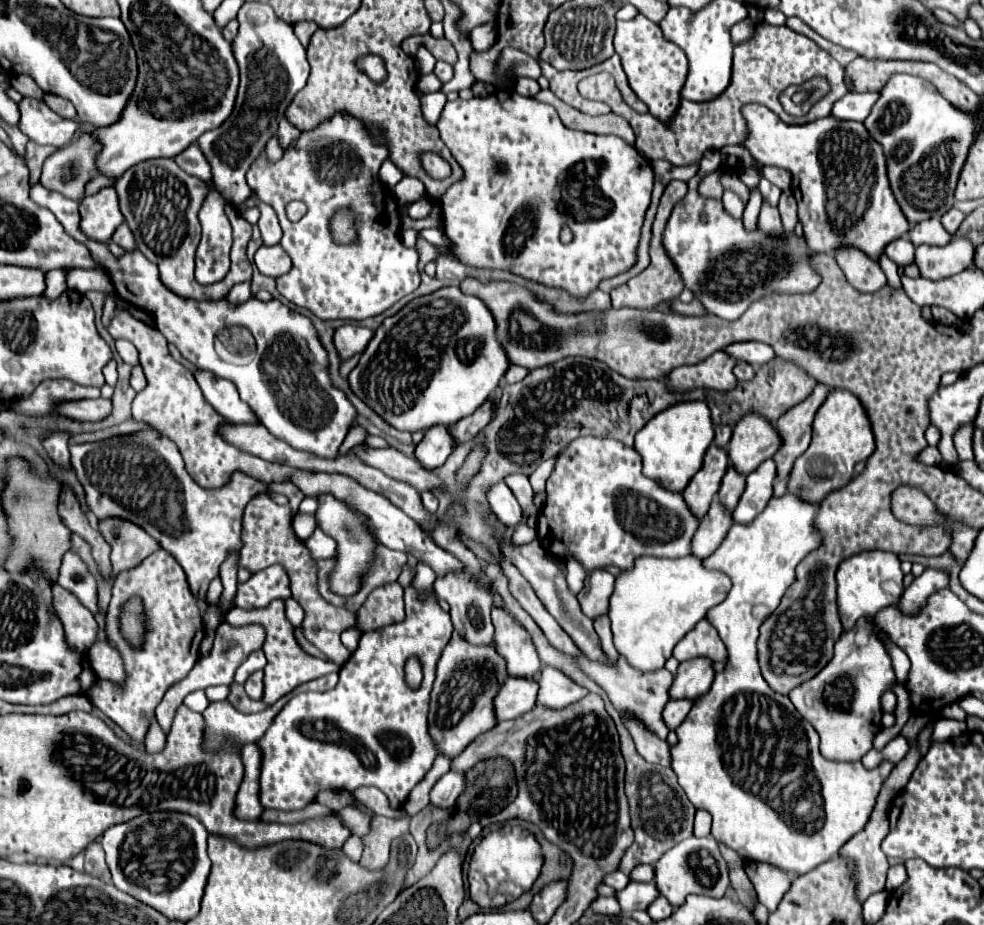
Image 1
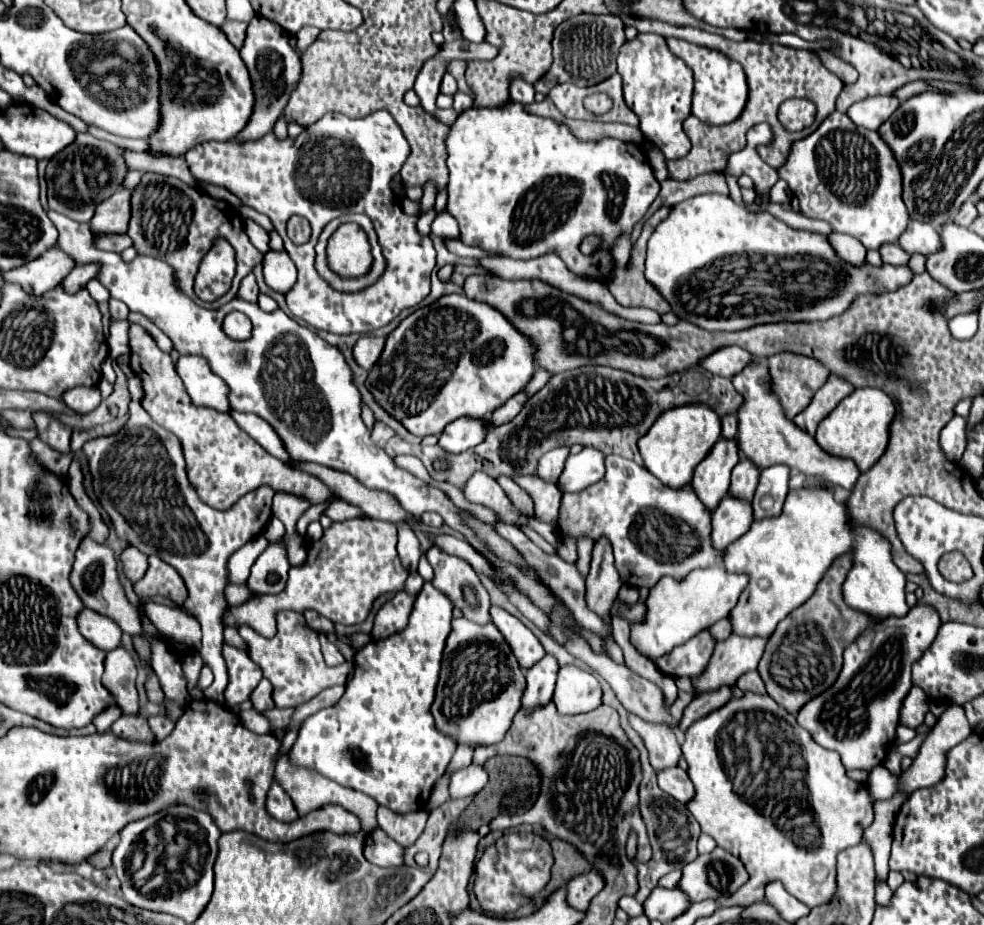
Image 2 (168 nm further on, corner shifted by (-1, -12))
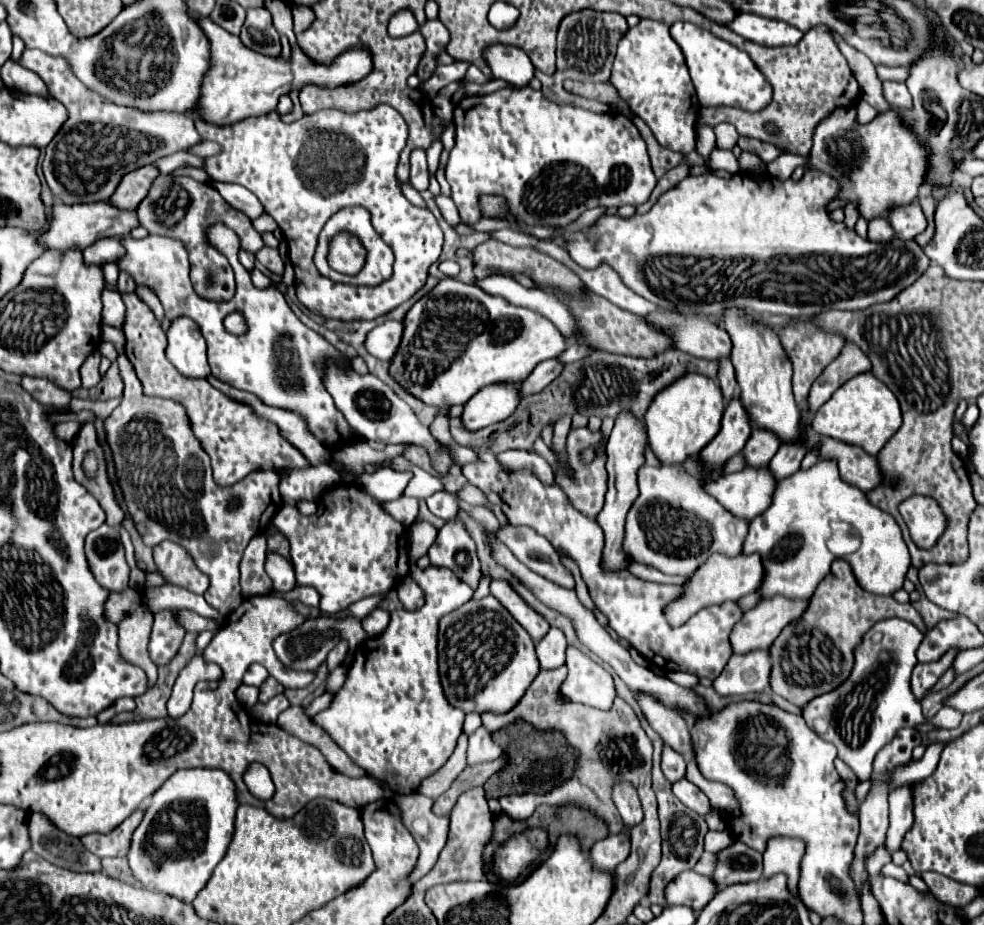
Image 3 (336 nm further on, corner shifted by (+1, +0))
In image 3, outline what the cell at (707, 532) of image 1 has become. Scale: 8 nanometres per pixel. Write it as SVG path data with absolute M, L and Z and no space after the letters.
M744 467L738 473L730 473L704 485L704 489L712 497L716 497L726 511L734 513L734 517L744 521L752 521L770 505L774 487L774 477L766 467Z

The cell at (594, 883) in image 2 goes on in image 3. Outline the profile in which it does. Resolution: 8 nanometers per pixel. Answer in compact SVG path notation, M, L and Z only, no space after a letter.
M622 833L618 835L608 835L606 839L598 841L588 857L590 857L590 863L596 867L596 869L602 869L602 871L614 871L614 867L618 863L622 863L630 853L630 839Z

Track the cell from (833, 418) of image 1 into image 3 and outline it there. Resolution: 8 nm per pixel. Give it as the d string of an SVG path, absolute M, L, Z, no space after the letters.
M860 373L846 381L832 397L826 401L812 419L812 429L830 435L830 437L842 437L844 443L862 447L868 455L876 455L884 443L900 429L902 415L900 405L894 397L894 393L872 373Z

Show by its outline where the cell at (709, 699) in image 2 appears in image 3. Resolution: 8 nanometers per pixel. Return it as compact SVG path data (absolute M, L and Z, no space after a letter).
M768 651L732 655L726 669L714 679L712 687L720 695L744 695L768 689L770 659Z

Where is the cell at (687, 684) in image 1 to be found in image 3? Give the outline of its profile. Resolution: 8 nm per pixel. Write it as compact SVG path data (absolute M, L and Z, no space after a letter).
M786 597L762 599L734 625L730 633L732 653L738 655L754 649L768 649L788 623L800 619L806 605L808 601L792 601Z

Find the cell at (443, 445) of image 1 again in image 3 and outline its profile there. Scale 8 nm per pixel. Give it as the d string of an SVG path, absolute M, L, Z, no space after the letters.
M502 383L480 389L462 411L462 427L466 431L478 431L510 417L520 403L518 385Z

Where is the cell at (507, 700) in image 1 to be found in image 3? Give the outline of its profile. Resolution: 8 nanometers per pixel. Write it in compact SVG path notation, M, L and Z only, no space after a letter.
M550 629L548 635L536 643L536 657L540 663L540 669L556 669L564 663L566 653L566 637L558 629Z

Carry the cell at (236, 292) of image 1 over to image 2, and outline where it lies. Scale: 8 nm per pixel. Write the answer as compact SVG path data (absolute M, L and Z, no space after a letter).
M248 273L242 279L238 297L244 297L244 301L256 301L258 299L258 285L256 285L256 279L254 279L254 273Z

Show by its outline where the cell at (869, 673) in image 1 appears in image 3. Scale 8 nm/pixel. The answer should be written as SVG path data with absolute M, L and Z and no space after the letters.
M898 617L878 621L856 645L850 677L838 689L802 707L802 717L810 729L838 749L838 757L860 781L870 777L876 753L892 741L898 729L924 723L920 703L916 703L910 691L910 673L918 663L916 649L922 639L924 633L910 621Z

